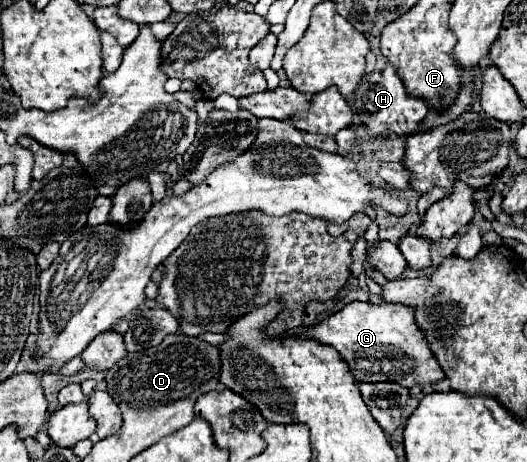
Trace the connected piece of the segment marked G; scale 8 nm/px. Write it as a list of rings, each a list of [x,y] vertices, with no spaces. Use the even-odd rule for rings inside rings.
[[[353,301],[339,313],[319,321],[309,329],[315,341],[331,341],[331,347],[341,353],[357,381],[391,381],[409,389],[417,383],[437,383],[445,377],[439,361],[429,349],[423,331],[415,323],[413,309],[409,309],[407,305],[373,305]]]

